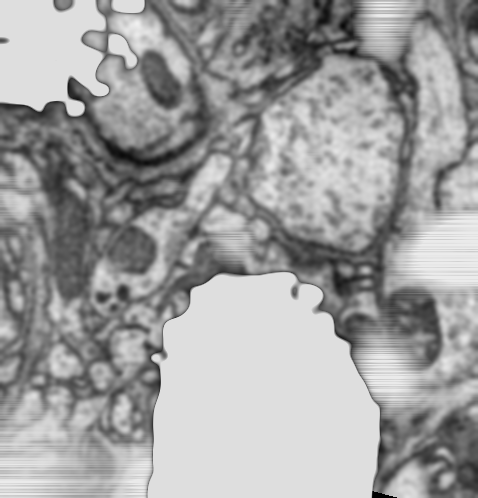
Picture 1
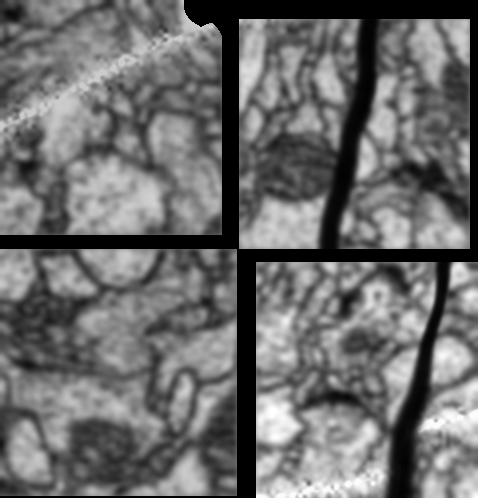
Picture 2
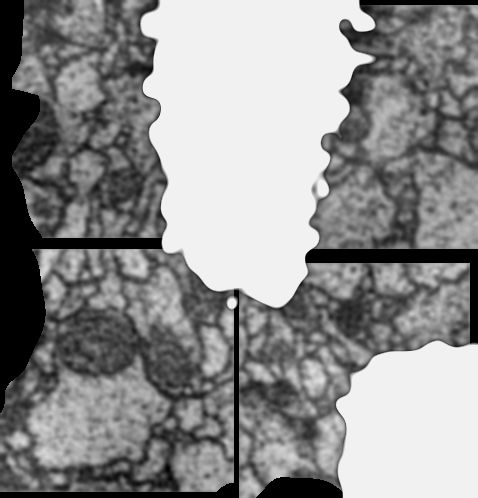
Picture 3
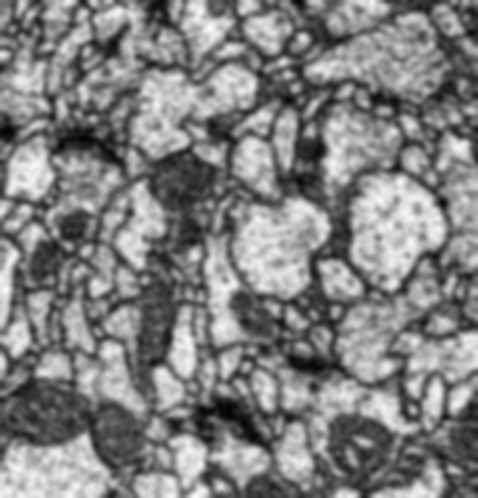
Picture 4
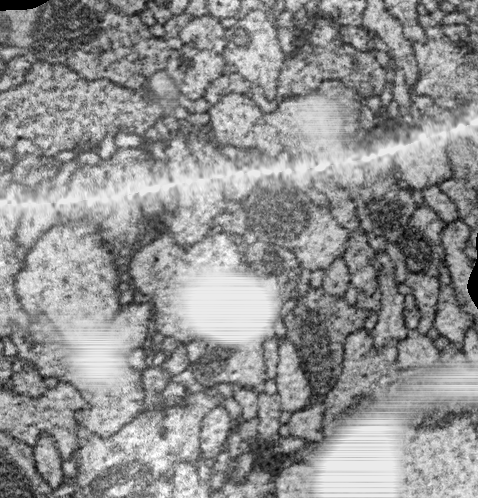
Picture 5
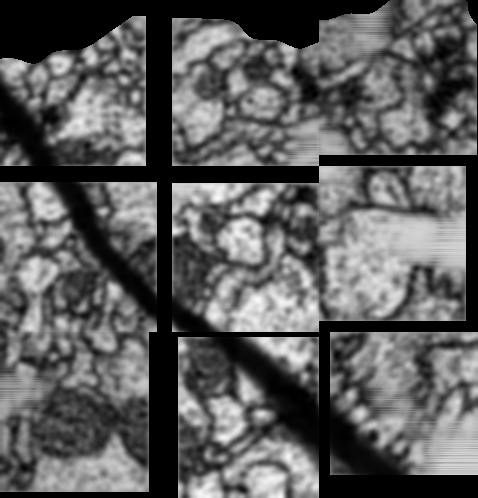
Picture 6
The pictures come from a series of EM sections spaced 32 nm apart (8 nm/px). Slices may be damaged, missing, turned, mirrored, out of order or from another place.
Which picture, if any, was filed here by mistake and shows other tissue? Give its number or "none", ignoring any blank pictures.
1

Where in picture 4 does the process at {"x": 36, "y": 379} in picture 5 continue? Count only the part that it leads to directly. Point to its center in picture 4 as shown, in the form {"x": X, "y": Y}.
{"x": 448, "y": 319}

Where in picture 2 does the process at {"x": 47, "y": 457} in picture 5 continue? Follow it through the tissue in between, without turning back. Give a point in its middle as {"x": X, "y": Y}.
{"x": 182, "y": 402}

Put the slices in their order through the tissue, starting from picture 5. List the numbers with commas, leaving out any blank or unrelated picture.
5, 4, 2, 3, 6

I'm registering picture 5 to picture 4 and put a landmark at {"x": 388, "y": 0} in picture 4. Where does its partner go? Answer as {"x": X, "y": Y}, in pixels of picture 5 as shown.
{"x": 70, "y": 48}

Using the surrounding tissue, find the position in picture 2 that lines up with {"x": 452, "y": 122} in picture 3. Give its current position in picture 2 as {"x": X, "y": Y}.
{"x": 125, "y": 120}

